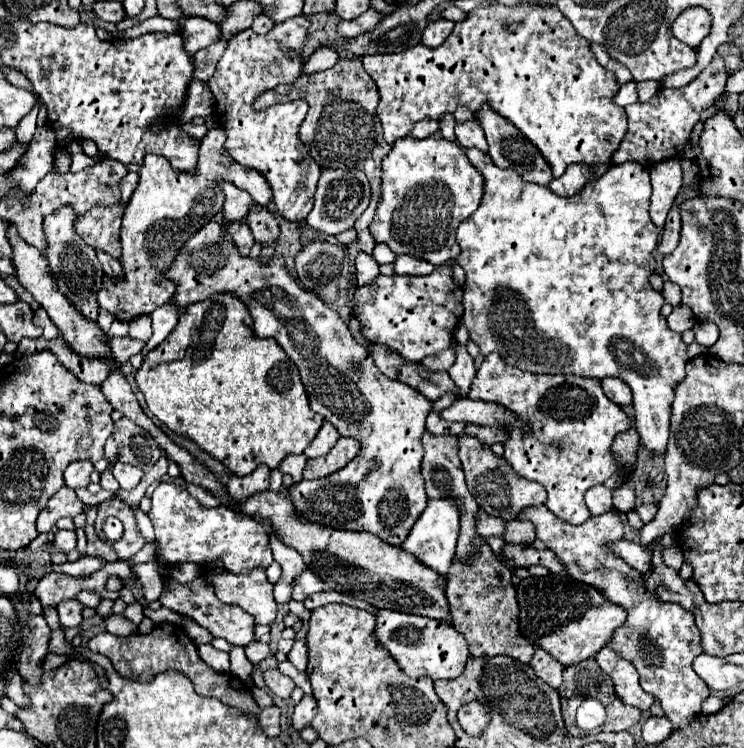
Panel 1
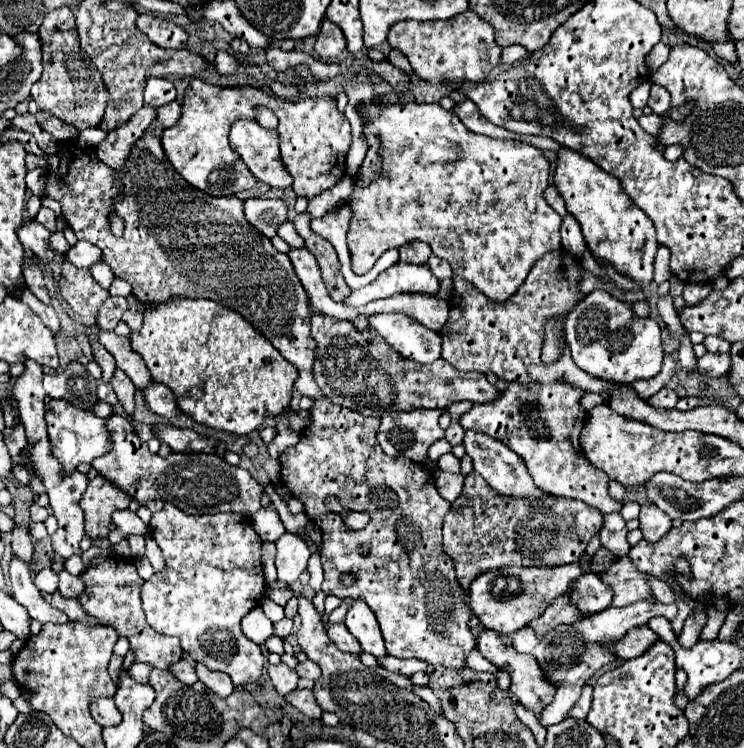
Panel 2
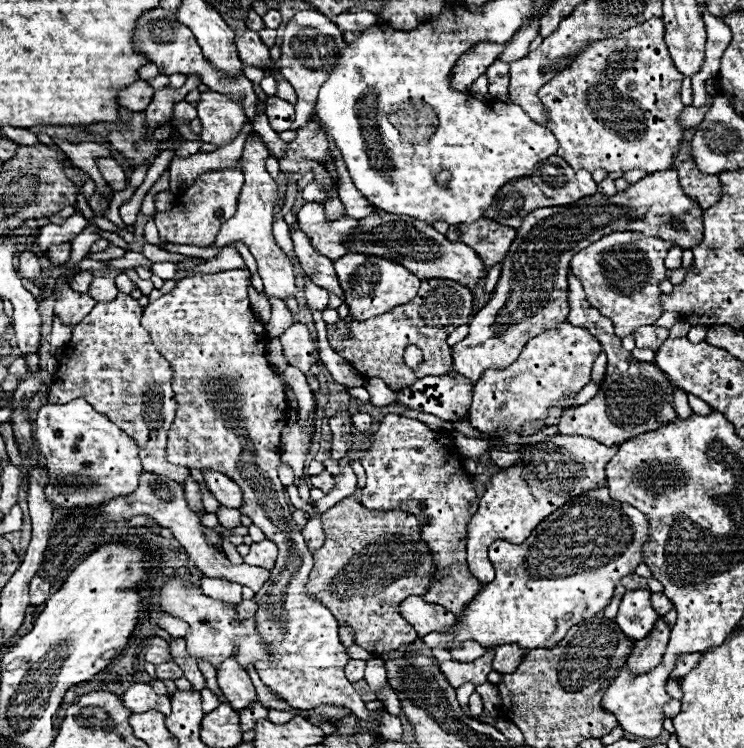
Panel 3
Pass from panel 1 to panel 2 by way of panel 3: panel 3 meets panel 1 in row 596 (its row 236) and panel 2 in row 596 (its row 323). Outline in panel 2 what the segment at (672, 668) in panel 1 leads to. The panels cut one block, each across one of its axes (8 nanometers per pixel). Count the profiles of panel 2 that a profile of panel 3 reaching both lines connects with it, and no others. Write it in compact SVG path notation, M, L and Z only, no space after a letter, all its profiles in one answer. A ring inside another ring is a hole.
M630 556L616 558L612 566L598 574L604 584L608 584L614 590L614 600L612 606L626 606L634 604L636 600L652 600L654 602L654 592L648 584L648 574L640 572L638 568L632 568Z

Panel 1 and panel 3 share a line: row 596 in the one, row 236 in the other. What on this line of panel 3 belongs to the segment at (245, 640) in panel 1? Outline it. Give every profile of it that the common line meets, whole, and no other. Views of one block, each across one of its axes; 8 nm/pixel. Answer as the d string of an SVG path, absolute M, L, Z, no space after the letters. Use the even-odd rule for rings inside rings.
M240 164L222 170L210 170L202 174L178 200L178 204L168 212L158 212L154 222L158 226L160 238L174 244L192 244L192 246L212 246L220 232L220 226L232 218L236 212L236 200L242 186Z

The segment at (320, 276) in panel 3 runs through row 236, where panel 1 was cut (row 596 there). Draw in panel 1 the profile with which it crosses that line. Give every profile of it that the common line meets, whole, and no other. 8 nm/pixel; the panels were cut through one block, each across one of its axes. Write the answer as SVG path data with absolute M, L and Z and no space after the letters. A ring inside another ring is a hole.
M304 570L304 572L296 578L294 592L292 592L292 600L304 602L310 594L320 592L320 590L324 590L324 582L322 582L316 574L312 574L310 570Z

